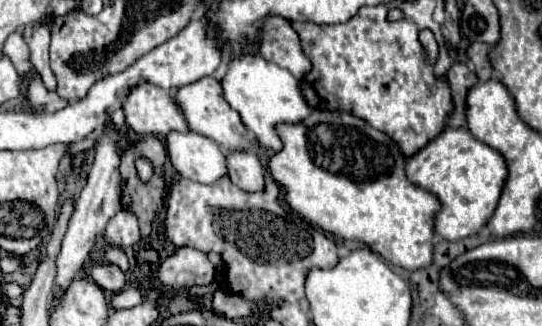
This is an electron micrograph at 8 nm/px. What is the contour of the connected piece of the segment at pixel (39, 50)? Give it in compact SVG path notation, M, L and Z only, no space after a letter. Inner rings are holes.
M43 26L41 30L33 28L35 32L25 32L25 40L31 48L31 62L35 66L35 72L41 76L47 90L57 88L55 74L49 68L49 30Z

